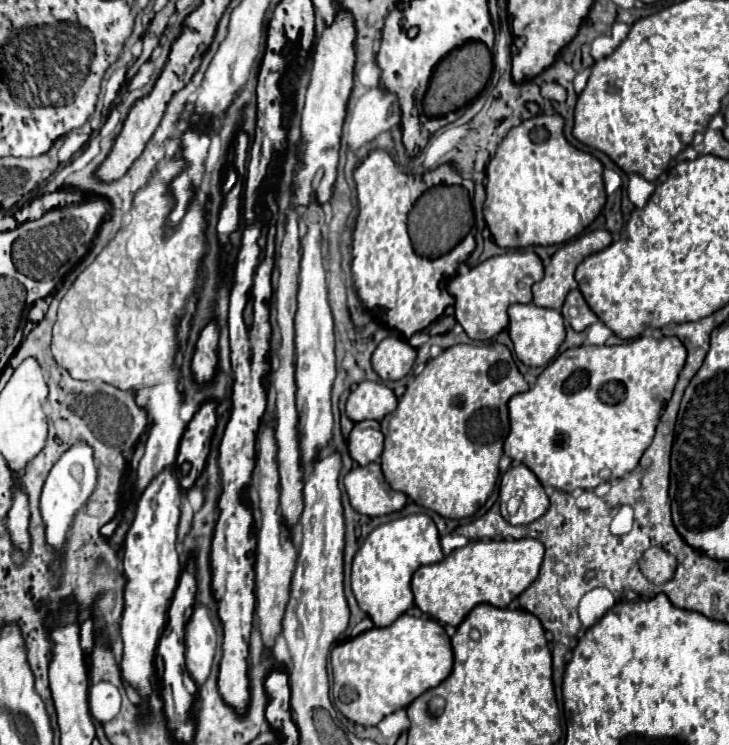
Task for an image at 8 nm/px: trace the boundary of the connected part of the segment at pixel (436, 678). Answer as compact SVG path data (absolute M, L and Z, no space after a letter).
M401 615L389 627L373 627L331 651L333 705L349 721L371 727L385 715L407 707L431 687L437 687L453 667L451 639L443 625L425 617Z

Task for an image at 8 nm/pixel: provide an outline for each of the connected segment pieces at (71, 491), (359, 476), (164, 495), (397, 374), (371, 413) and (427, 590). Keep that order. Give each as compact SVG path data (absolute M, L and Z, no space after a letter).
M77 441L53 465L53 469L49 471L49 477L45 481L43 493L41 493L41 515L43 515L43 521L45 521L47 545L57 555L63 551L65 537L67 537L67 531L73 523L75 513L87 503L87 499L93 493L95 485L97 485L97 467L95 467L95 459L93 459L93 449L87 443Z
M373 461L365 467L351 469L345 479L345 489L355 511L361 515L377 517L401 511L407 495L393 491L381 473L381 463Z
M175 467L163 469L147 489L137 499L135 519L125 537L123 573L127 577L125 585L125 611L121 619L121 639L123 639L123 679L129 681L141 695L143 705L145 695L151 695L149 675L153 673L153 657L157 649L157 639L161 637L161 627L165 627L165 611L169 609L169 599L173 597L173 587L177 587L177 575L181 575L179 555L175 551L177 523L181 505L181 483L175 475Z
M389 335L377 345L373 353L373 369L383 381L397 381L411 371L415 357L417 349L411 347L407 339Z
M363 381L357 385L357 389L351 391L345 413L355 423L365 419L381 421L395 407L397 407L397 397L385 383Z
M539 539L471 541L443 561L423 565L415 571L411 581L415 605L433 619L457 627L475 605L489 603L493 607L507 607L537 579L543 555L545 547Z

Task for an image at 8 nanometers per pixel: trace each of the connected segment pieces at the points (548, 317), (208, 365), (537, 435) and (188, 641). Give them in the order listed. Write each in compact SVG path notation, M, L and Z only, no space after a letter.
M533 303L513 305L509 307L509 335L515 345L517 357L529 367L543 367L551 359L555 359L561 343L565 341L565 321L561 311L537 307Z
M211 321L199 335L197 349L193 355L193 377L197 383L207 383L217 371L217 343L219 343L219 325Z
M639 337L639 339L631 341L631 343L623 343L623 345L615 345L615 347L607 347L607 345L581 345L581 347L563 351L555 361L551 361L547 365L547 369L539 375L537 383L529 391L515 395L509 401L511 431L509 431L509 437L505 439L505 455L509 455L517 463L527 465L537 475L537 479L543 485L551 485L555 489L563 489L563 491L569 491L569 493L575 491L575 489L595 489L597 485L601 485L605 481L623 477L625 473L633 471L637 467L641 455L651 445L653 435L655 435L655 427L657 427L659 417L661 417L661 409L665 407L665 403L673 395L673 387L677 383L679 371L685 365L685 357L687 357L687 351L685 351L683 343L677 337L661 337L661 339L655 339L655 337Z
M199 603L185 629L185 667L189 667L189 673L193 675L197 685L205 683L211 671L215 647L217 631L213 619L209 615L209 609Z

